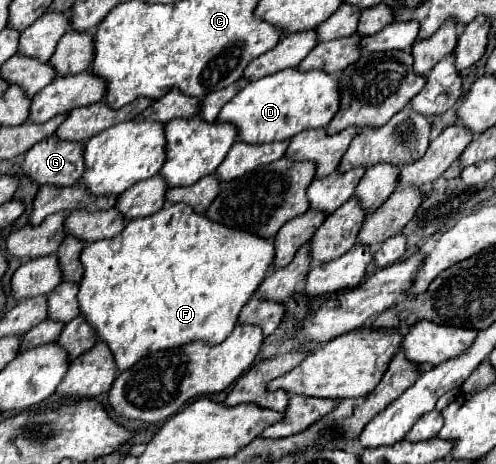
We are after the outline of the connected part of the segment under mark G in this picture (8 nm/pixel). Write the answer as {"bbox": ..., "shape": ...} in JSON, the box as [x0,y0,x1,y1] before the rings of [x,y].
{"bbox":[22,137,84,185],"shape":[[[46,137],[26,153],[22,171],[40,185],[74,185],[84,173],[84,143]]]}

